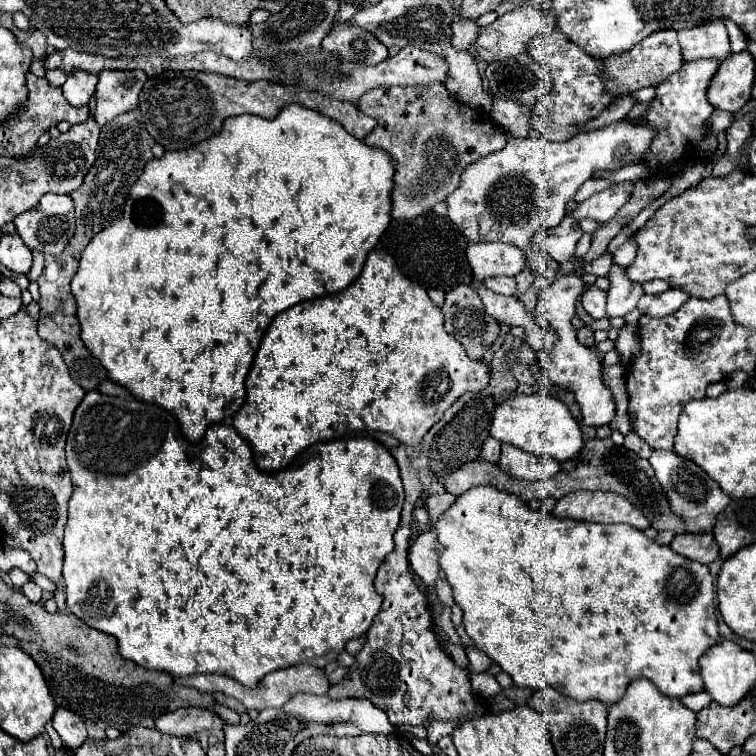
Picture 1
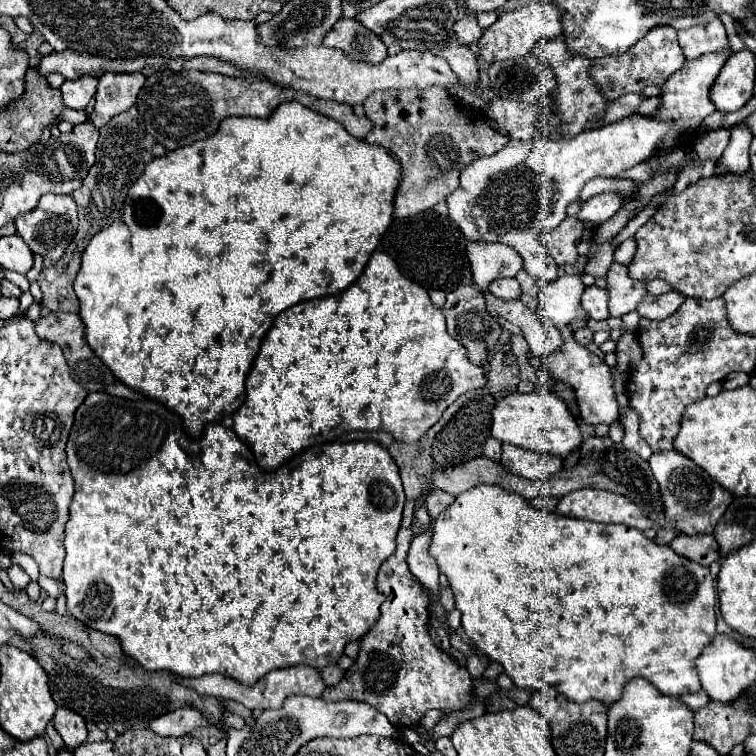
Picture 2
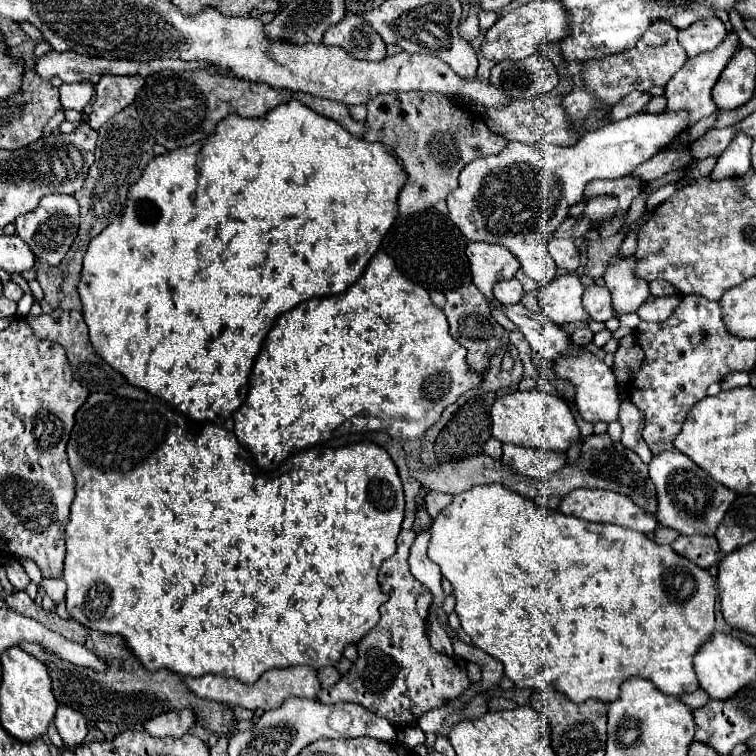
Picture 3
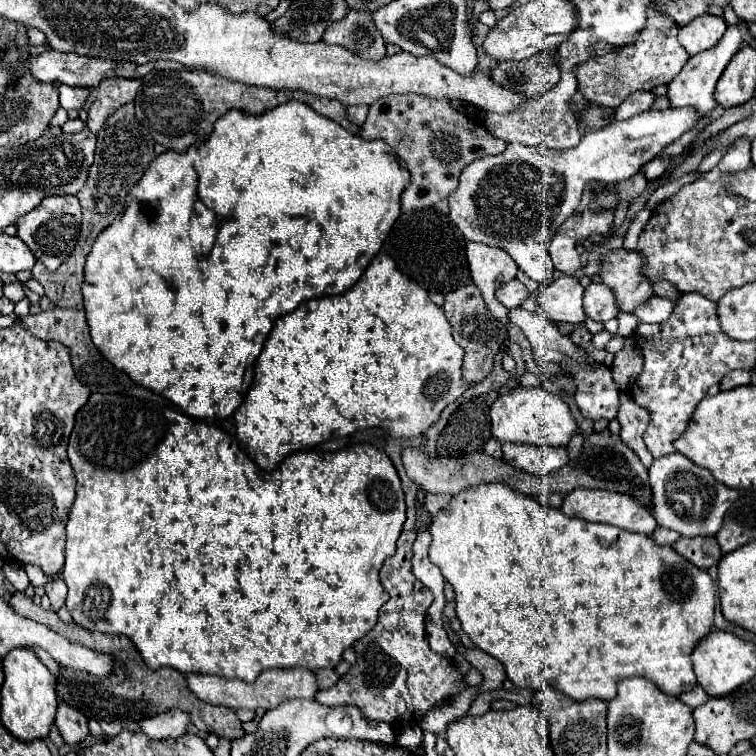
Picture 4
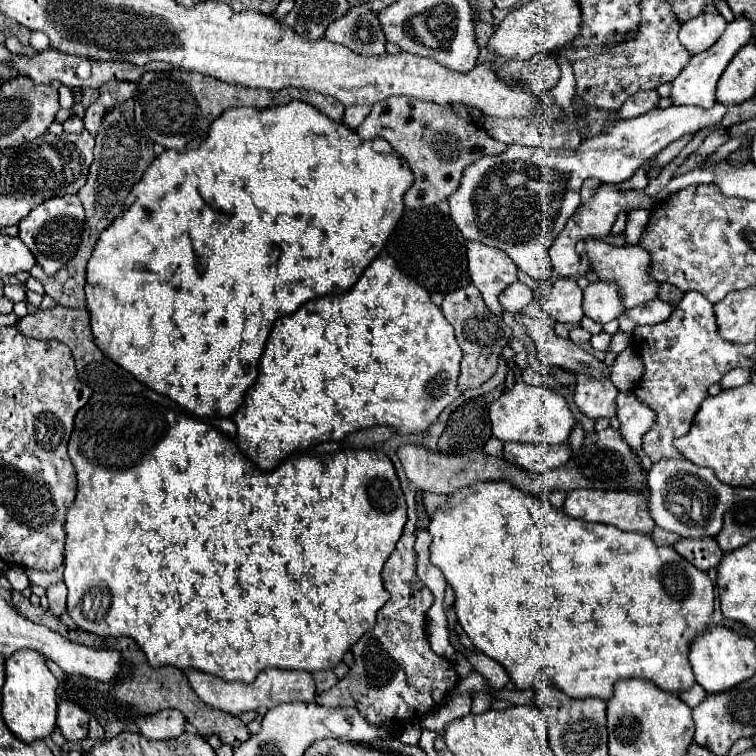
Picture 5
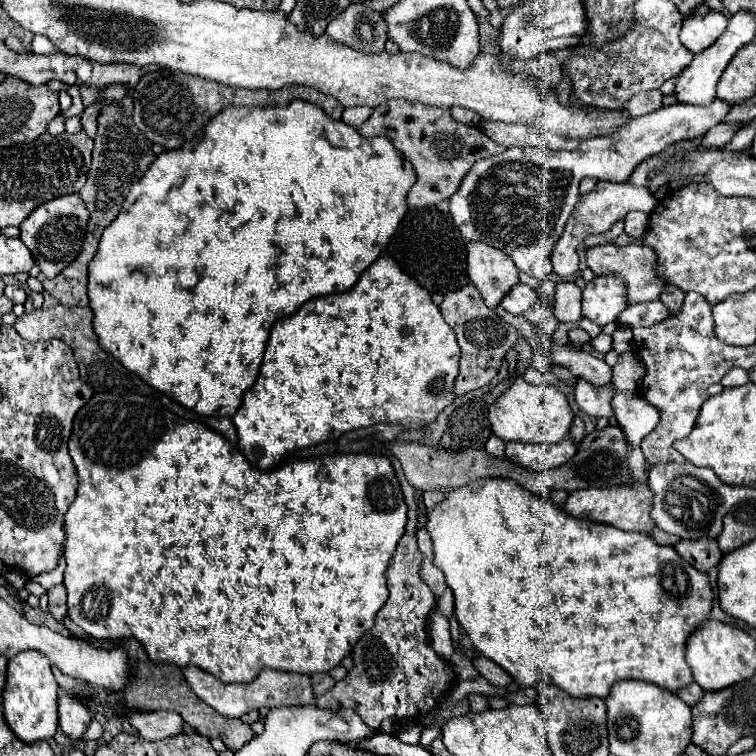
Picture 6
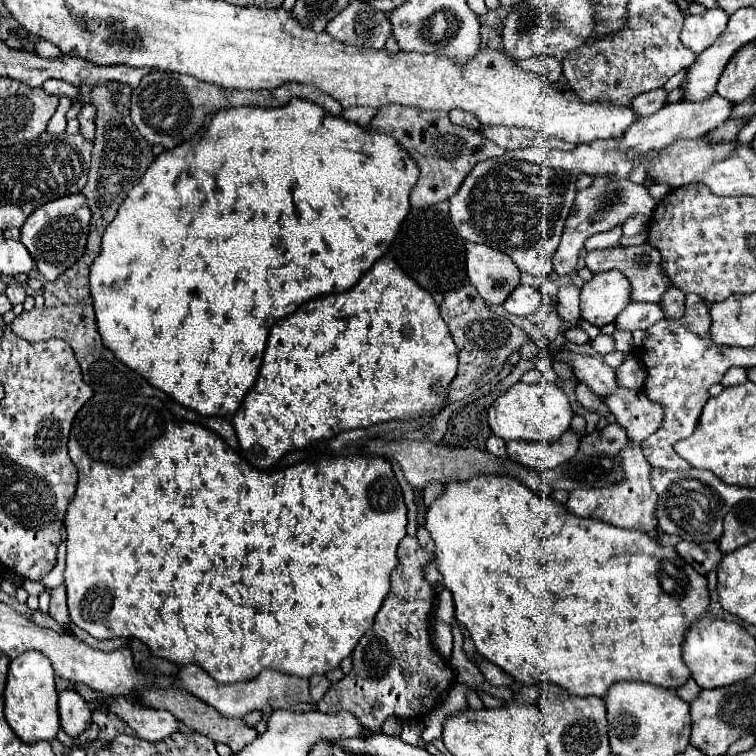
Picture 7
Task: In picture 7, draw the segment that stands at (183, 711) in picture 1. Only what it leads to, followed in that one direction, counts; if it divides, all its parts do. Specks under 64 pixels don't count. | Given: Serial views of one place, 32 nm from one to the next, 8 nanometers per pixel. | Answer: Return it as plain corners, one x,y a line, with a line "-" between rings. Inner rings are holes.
112,698
106,710
124,720
140,738
158,742
178,730
178,720
166,710
152,710
132,698

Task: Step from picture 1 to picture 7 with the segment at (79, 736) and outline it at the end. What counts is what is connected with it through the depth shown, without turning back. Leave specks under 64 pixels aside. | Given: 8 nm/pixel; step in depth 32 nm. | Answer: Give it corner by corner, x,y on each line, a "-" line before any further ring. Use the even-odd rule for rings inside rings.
74,688
60,690
58,696
60,696
58,708
60,708
62,730
68,736
80,736
92,724
92,716
86,700

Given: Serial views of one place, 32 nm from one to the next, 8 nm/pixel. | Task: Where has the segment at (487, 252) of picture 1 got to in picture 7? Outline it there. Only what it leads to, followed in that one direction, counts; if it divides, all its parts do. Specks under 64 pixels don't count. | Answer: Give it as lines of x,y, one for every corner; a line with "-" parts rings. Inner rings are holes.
466,244
466,274
486,304
504,304
504,300
520,284
520,270
512,258
484,244

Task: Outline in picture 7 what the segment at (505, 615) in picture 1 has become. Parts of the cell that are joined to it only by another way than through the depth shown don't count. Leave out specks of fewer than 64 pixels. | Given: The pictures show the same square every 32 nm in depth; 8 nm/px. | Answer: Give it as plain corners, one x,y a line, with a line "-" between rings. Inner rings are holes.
474,476
468,484
448,484
436,502
426,512
426,530
430,532
436,548
436,568
444,576
442,584
452,592
456,606
456,620
470,632
476,650
492,664
500,666
514,680
522,684
544,684
554,682
568,690
572,696
604,696
606,690
622,680
648,682
662,688
676,688
690,678
690,670
682,660
680,644
688,626
700,618
708,608
706,578
684,562
672,546
662,546
656,538
640,530
618,528
596,518
578,518
566,510
564,504
536,496
530,488
524,488
510,476

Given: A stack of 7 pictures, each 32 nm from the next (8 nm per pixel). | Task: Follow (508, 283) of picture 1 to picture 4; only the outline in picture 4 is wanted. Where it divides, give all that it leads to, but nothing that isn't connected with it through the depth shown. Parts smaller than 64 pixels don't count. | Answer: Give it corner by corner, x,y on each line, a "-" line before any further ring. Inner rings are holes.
512,280
510,284
504,284
504,286
496,292
496,298
498,298
508,310
512,310
512,308
522,308
524,300
530,298
530,292
528,292
528,288
526,288
520,280

